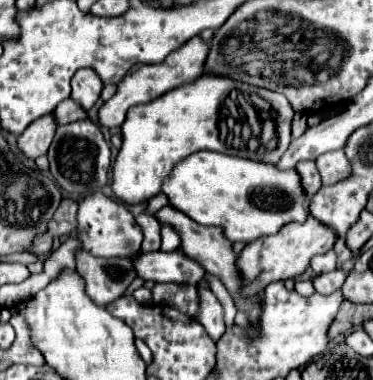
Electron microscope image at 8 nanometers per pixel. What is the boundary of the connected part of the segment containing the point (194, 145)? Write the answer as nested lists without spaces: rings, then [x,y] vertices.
[[[203,72],[197,80],[173,88],[147,104],[137,104],[127,112],[127,120],[121,126],[123,146],[113,164],[111,188],[127,204],[147,202],[161,192],[161,182],[173,166],[199,150],[277,164],[291,144],[293,116],[295,112],[281,92],[225,80],[225,76],[205,76]]]

